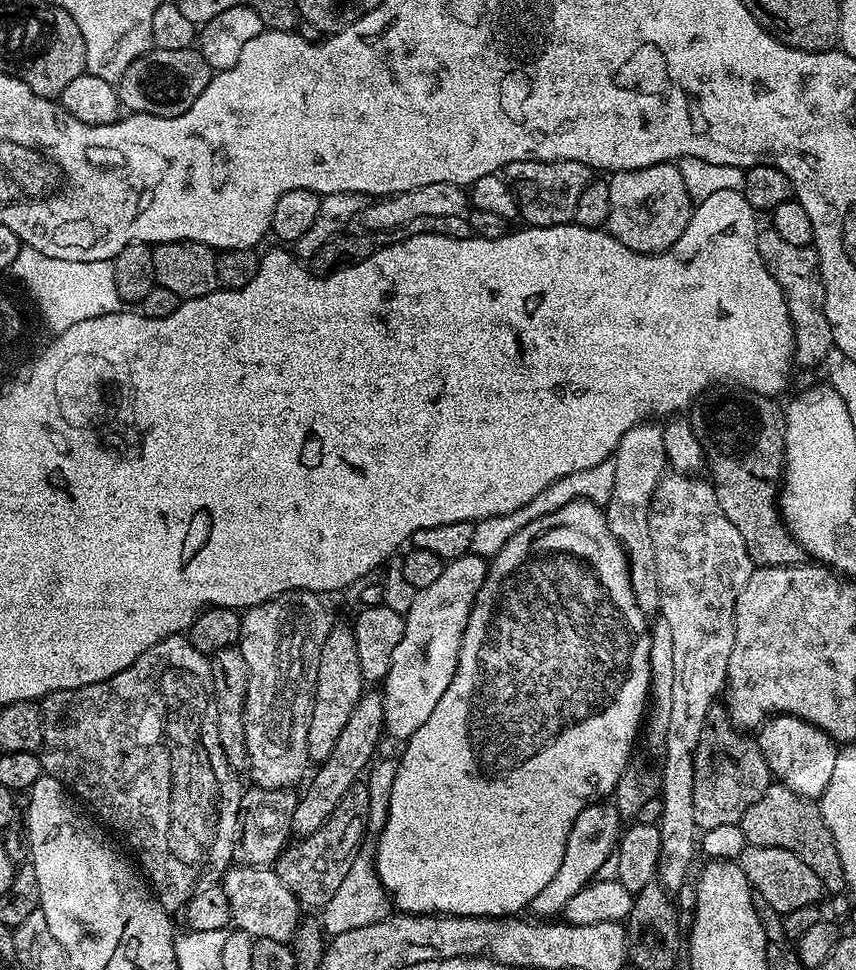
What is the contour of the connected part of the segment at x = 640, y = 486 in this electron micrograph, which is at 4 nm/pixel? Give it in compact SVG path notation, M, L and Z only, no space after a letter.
M645 422L635 424L626 434L622 436L622 442L618 442L614 453L614 490L610 494L606 505L606 515L610 530L615 534L617 540L624 545L628 557L628 573L632 579L632 586L636 590L636 599L640 602L640 608L645 614L656 614L660 611L660 591L658 590L658 570L654 558L654 546L650 542L650 510L652 509L652 495L658 486L658 482L669 467L668 441L663 427L652 424L656 422Z

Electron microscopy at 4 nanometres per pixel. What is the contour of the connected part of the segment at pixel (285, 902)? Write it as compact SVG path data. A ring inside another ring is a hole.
M259 864L232 866L223 873L222 885L229 899L231 923L239 931L255 939L274 938L274 942L288 944L302 917L302 905L296 895L278 878L275 867Z

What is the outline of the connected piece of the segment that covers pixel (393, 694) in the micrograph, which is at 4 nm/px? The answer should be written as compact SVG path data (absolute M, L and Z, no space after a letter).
M469 554L447 561L442 575L431 586L417 591L410 610L404 616L402 642L398 642L390 670L382 681L384 730L399 742L408 741L414 730L430 718L434 706L438 706L438 698L446 694L446 686L450 686L454 678L462 638L472 614L472 603L482 590L488 573L489 561L484 558L480 554Z

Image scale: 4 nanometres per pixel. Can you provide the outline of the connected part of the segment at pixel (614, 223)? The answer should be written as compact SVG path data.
M675 163L615 173L608 180L608 189L612 209L606 228L618 242L622 242L622 246L630 246L635 252L665 252L682 238L682 230L686 230L692 217L694 201Z

